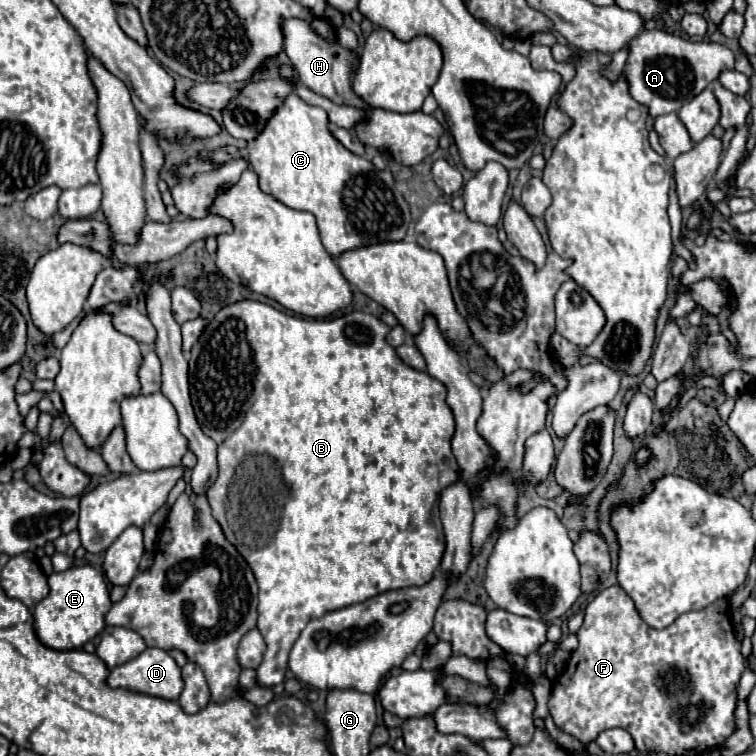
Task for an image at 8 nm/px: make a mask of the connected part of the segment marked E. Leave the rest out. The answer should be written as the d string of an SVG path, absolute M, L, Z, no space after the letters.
M71 566L65 572L53 572L49 576L49 594L35 606L35 632L39 640L53 650L73 650L93 640L105 628L105 614L113 606L109 598L109 588L103 574L93 566Z

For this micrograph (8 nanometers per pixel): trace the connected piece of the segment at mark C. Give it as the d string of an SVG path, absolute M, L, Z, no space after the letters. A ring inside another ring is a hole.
M295 94L287 96L283 106L267 122L265 130L247 148L247 158L251 168L259 174L261 190L293 210L311 212L317 218L321 242L333 258L363 246L405 240L411 224L411 210L407 200L401 196L393 174L389 170L377 170L365 156L349 152L333 138L327 124L329 120L323 108L309 106Z

